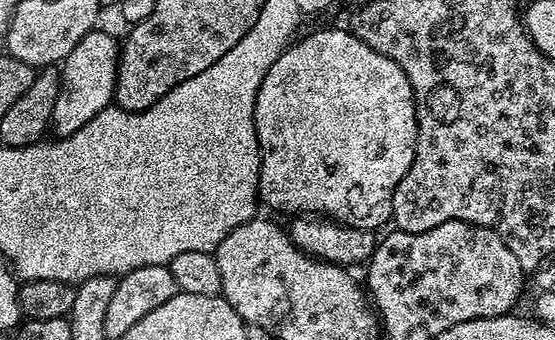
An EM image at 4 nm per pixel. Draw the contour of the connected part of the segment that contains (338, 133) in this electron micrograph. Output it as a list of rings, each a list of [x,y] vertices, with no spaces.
[[[314,31],[290,44],[286,51],[267,71],[262,78],[260,89],[256,93],[256,105],[254,106],[254,124],[258,134],[258,148],[262,151],[262,164],[258,170],[258,197],[263,204],[266,203],[274,211],[287,211],[290,217],[325,217],[327,220],[342,223],[345,227],[355,227],[361,231],[374,231],[389,224],[392,219],[392,197],[396,185],[408,173],[408,169],[414,160],[414,150],[418,140],[418,122],[416,121],[416,105],[412,85],[396,65],[388,57],[376,53],[364,41],[360,41],[353,31]]]

